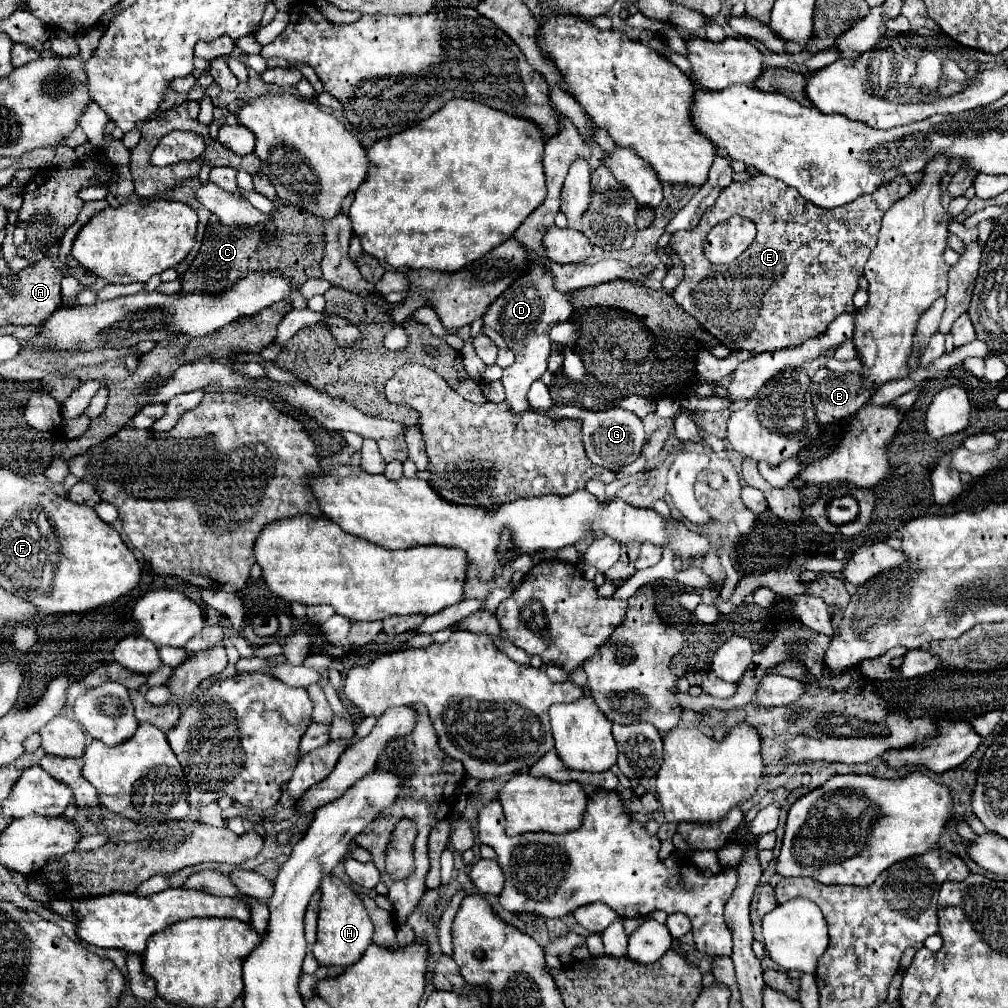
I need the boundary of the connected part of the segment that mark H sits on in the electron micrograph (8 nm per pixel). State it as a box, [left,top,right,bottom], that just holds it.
[314,876,372,966]

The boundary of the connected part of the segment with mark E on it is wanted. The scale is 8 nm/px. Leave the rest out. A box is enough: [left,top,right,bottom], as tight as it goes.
[670,174,912,352]

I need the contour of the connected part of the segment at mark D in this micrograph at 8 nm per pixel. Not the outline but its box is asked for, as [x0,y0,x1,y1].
[484,268,572,412]

